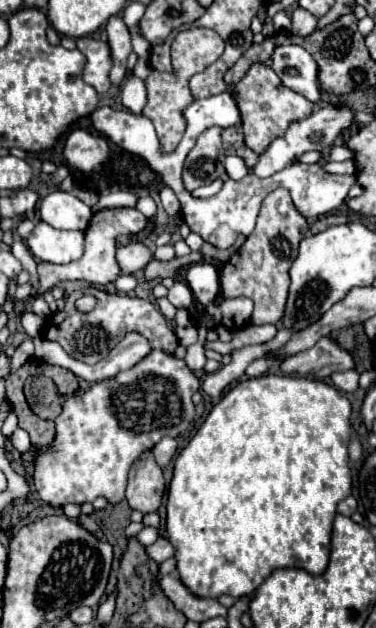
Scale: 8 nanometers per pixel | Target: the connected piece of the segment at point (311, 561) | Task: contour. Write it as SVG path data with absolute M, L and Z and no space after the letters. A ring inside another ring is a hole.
M265 374L259 378L249 378L231 388L221 402L209 412L203 426L191 438L191 442L181 450L175 460L175 474L169 484L169 500L167 500L167 536L171 544L177 548L175 560L177 570L181 574L181 582L197 596L203 598L219 598L221 594L229 594L233 598L241 598L251 594L271 572L273 568L303 568L311 574L321 574L329 562L329 542L331 542L331 526L337 514L339 500L351 494L351 472L349 472L349 440L351 440L351 402L337 388L309 376L297 374Z

